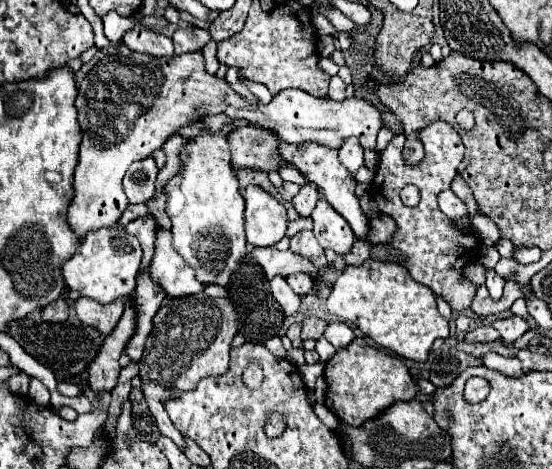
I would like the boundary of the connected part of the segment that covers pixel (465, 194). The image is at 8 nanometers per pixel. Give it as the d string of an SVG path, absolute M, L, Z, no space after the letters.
M456 175L456 179L452 181L452 187L450 187L450 189L468 205L468 211L470 211L468 217L472 217L472 215L476 213L478 205L476 205L476 201L474 201L474 197L472 197L472 189L468 187L468 183L466 183L460 175Z

